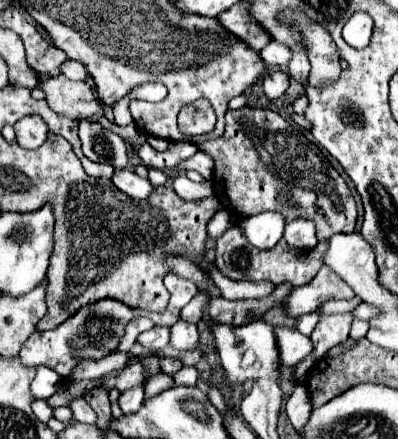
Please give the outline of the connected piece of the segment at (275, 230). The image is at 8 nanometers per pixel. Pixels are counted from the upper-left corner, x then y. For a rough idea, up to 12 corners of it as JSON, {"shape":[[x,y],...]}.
{"shape":[[258,213],[240,221],[258,249],[272,249],[284,235],[282,213]]}

